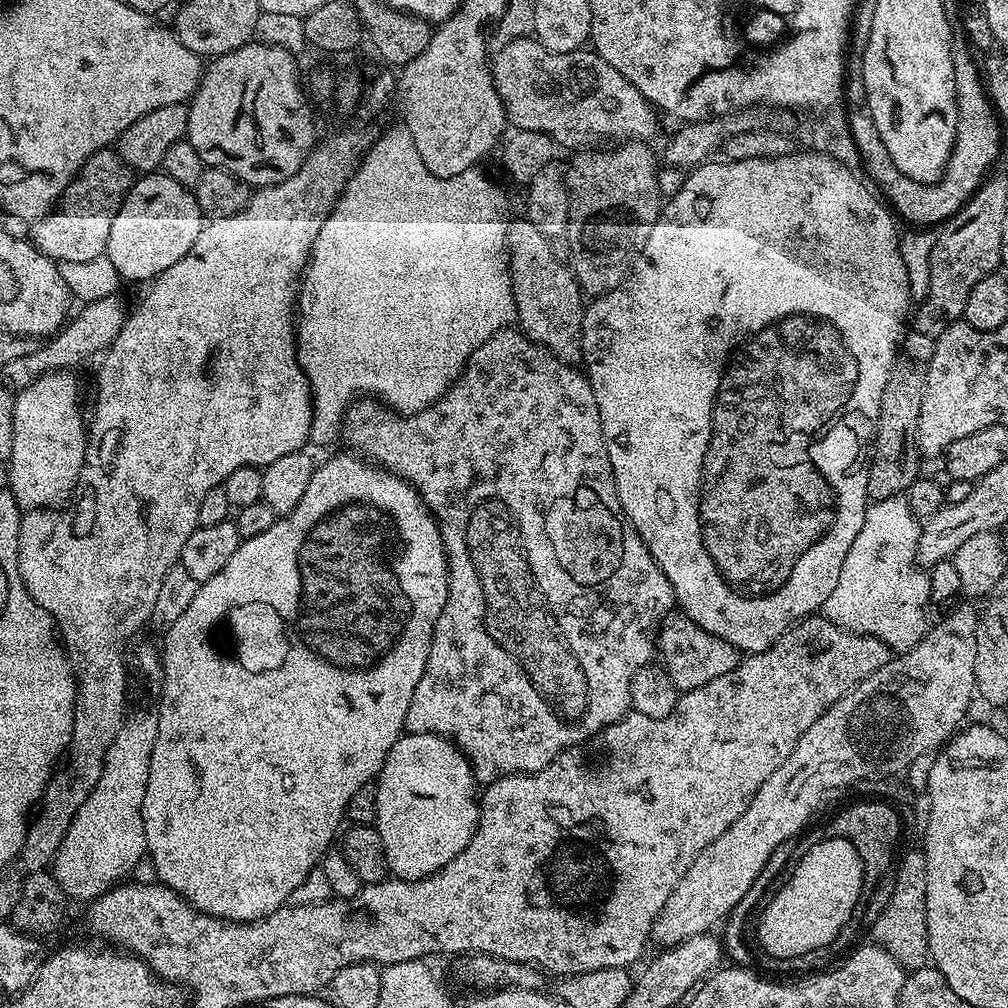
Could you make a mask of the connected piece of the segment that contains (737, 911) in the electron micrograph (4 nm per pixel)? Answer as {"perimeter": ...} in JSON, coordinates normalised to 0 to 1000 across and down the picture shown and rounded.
{"perimeter":[[[802,827],[780,831],[780,835],[776,835],[776,839],[772,839],[772,843],[768,843],[768,847],[764,847],[760,859],[756,859],[756,867],[752,867],[752,871],[748,873],[744,883],[740,884],[736,893],[721,909],[720,916],[717,918],[719,921],[718,929],[716,928],[716,940],[721,951],[723,948],[726,951],[723,953],[729,959],[749,962],[754,966],[766,966],[766,963],[770,963],[769,967],[774,970],[794,970],[799,967],[794,960],[782,960],[784,950],[768,950],[764,946],[760,946],[758,939],[754,938],[754,932],[750,930],[750,924],[760,899],[764,899],[768,887],[772,887],[772,883],[776,883],[779,875],[786,870],[788,859],[792,859],[792,855],[796,855],[796,847],[800,847],[800,843],[804,843],[807,836],[807,830],[802,830]]]}

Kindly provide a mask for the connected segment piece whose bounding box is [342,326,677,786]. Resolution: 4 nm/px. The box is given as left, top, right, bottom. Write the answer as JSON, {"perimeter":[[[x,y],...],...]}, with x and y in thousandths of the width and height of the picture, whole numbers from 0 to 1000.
{"perimeter":[[[505,323],[474,343],[451,381],[418,409],[398,412],[375,396],[354,396],[341,411],[339,437],[349,443],[346,445],[384,464],[392,472],[398,472],[416,488],[417,495],[433,515],[440,549],[444,551],[442,601],[429,630],[423,665],[411,685],[411,692],[407,692],[407,704],[401,717],[405,726],[444,731],[468,759],[468,769],[477,779],[483,780],[499,770],[538,764],[561,742],[594,730],[600,722],[623,709],[627,701],[625,677],[633,665],[648,658],[653,647],[655,620],[668,610],[672,597],[661,569],[657,569],[653,558],[649,558],[645,546],[613,498],[593,399],[578,368],[555,357],[549,349],[543,349],[529,337],[523,337],[519,329]]]}

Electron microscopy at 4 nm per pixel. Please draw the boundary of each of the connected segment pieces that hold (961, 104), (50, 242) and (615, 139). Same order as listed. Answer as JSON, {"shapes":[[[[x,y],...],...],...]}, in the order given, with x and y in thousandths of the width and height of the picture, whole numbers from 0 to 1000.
{"shapes":[[[[975,78],[966,79],[966,85],[968,85],[970,95],[958,95],[954,91],[948,91],[948,95],[954,95],[954,97],[948,97],[950,125],[948,126],[946,161],[941,162],[940,166],[937,168],[936,175],[933,176],[937,183],[950,181],[950,185],[960,185],[959,198],[972,188],[972,184],[981,174],[980,166],[987,161],[988,154],[994,147],[992,117],[984,104],[977,80]]],[[[110,146],[99,148],[83,160],[78,172],[67,182],[58,205],[41,218],[31,219],[30,240],[43,254],[57,260],[85,260],[104,253],[109,224],[113,224],[123,193],[131,188],[132,182],[132,168],[120,159],[118,153]]],[[[524,34],[496,49],[486,66],[509,128],[541,131],[557,148],[566,149],[594,149],[625,139],[646,140],[652,115],[648,104],[591,51],[551,53]]]]}

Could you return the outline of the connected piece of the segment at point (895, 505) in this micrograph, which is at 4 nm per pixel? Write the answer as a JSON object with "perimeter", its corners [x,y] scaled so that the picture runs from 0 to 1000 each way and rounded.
{"perimeter":[[[897,492],[864,497],[816,610],[843,627],[877,636],[886,648],[902,647],[921,627],[921,598],[927,595],[922,568],[911,563],[909,554],[914,523]]]}

